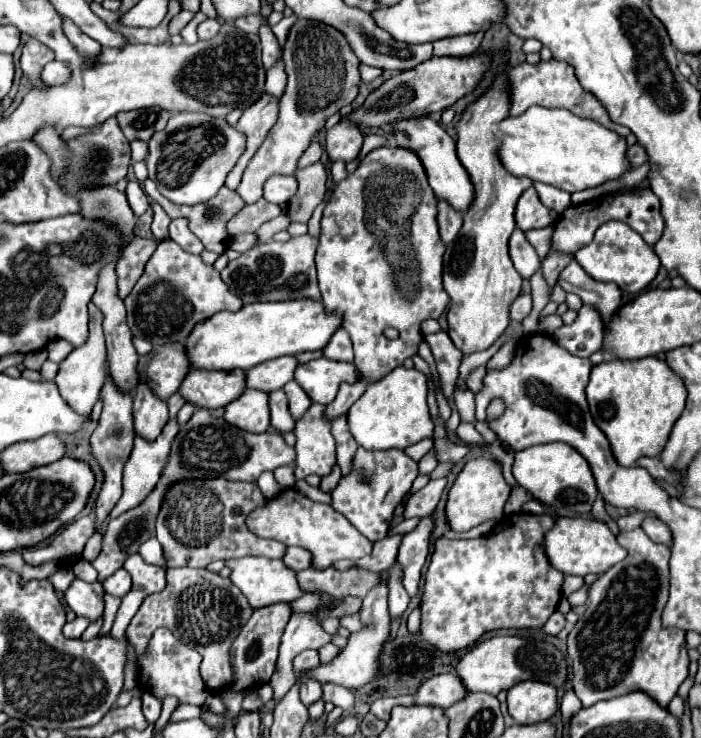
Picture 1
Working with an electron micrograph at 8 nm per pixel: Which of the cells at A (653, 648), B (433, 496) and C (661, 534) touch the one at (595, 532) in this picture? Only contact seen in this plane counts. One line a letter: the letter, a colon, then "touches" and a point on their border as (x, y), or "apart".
A: touches (620, 560)
B: apart
C: apart

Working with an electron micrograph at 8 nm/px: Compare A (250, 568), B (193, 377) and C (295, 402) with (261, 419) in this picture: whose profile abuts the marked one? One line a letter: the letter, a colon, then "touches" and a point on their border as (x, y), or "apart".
A: apart
B: touches (235, 398)
C: apart

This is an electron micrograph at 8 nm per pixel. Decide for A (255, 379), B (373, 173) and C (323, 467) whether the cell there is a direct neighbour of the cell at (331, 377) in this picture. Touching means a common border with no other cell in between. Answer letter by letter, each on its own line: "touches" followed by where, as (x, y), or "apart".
A: touches (294, 371)
B: touches (356, 368)
C: touches (319, 403)

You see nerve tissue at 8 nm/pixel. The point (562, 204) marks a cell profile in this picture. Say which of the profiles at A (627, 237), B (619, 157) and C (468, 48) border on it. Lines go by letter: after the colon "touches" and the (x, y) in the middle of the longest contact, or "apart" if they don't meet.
A: apart
B: touches (552, 186)
C: apart

